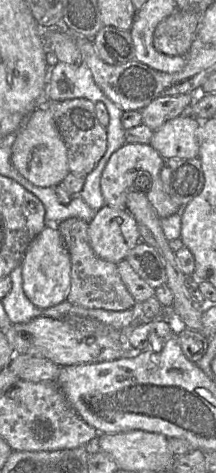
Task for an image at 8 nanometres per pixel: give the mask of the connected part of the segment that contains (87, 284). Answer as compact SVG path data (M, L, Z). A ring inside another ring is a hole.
M69 218L57 225L71 261L71 282L66 300L88 309L124 311L135 306L118 272L117 264L99 258L89 243L88 223L79 218Z

